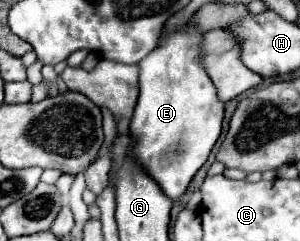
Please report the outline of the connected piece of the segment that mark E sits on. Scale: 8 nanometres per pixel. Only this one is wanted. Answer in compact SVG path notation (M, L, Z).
M185 22L179 30L161 34L155 50L151 50L151 54L147 54L139 62L141 94L135 106L135 114L131 118L131 136L133 136L131 154L139 164L143 164L145 170L149 170L149 176L157 180L161 190L171 200L177 200L187 190L195 172L207 162L207 156L221 134L225 116L225 104L217 98L217 88L201 64L201 42L203 34L197 30L197 26Z

